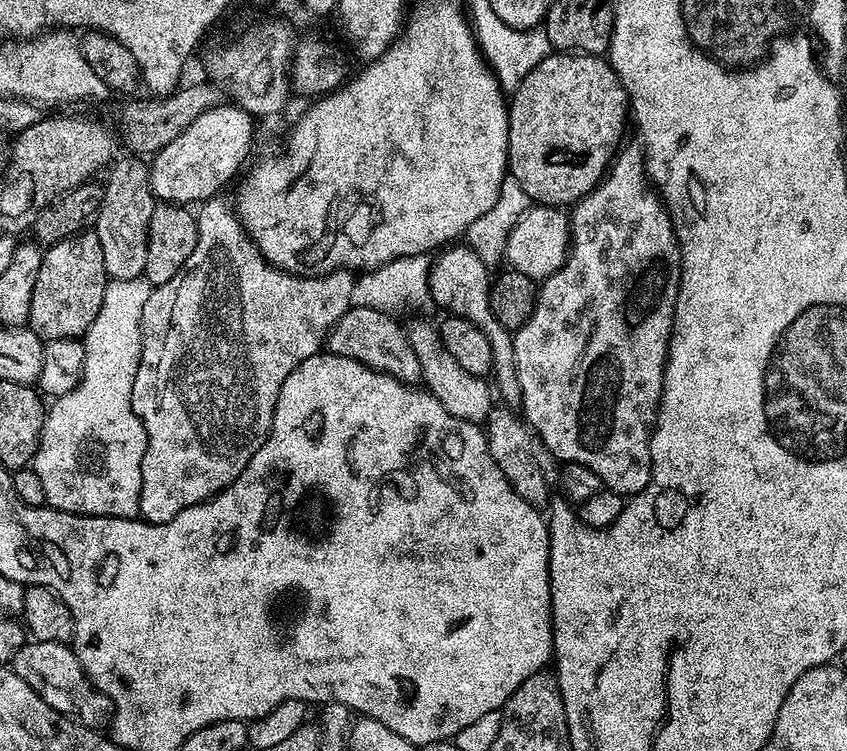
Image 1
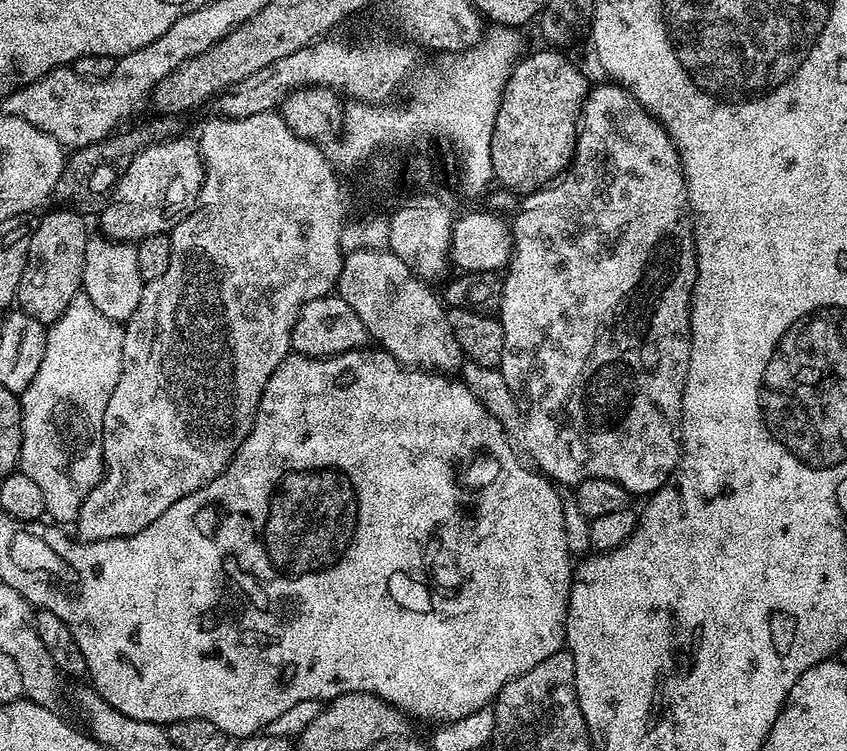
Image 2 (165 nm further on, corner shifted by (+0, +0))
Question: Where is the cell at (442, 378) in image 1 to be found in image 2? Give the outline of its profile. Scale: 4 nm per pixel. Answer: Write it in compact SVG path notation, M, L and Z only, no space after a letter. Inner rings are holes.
M358 249L347 253L336 288L338 295L356 311L358 318L362 318L369 337L401 364L441 374L461 371L465 358L458 342L454 342L441 297L437 293L435 296L428 289L431 287L393 252Z

